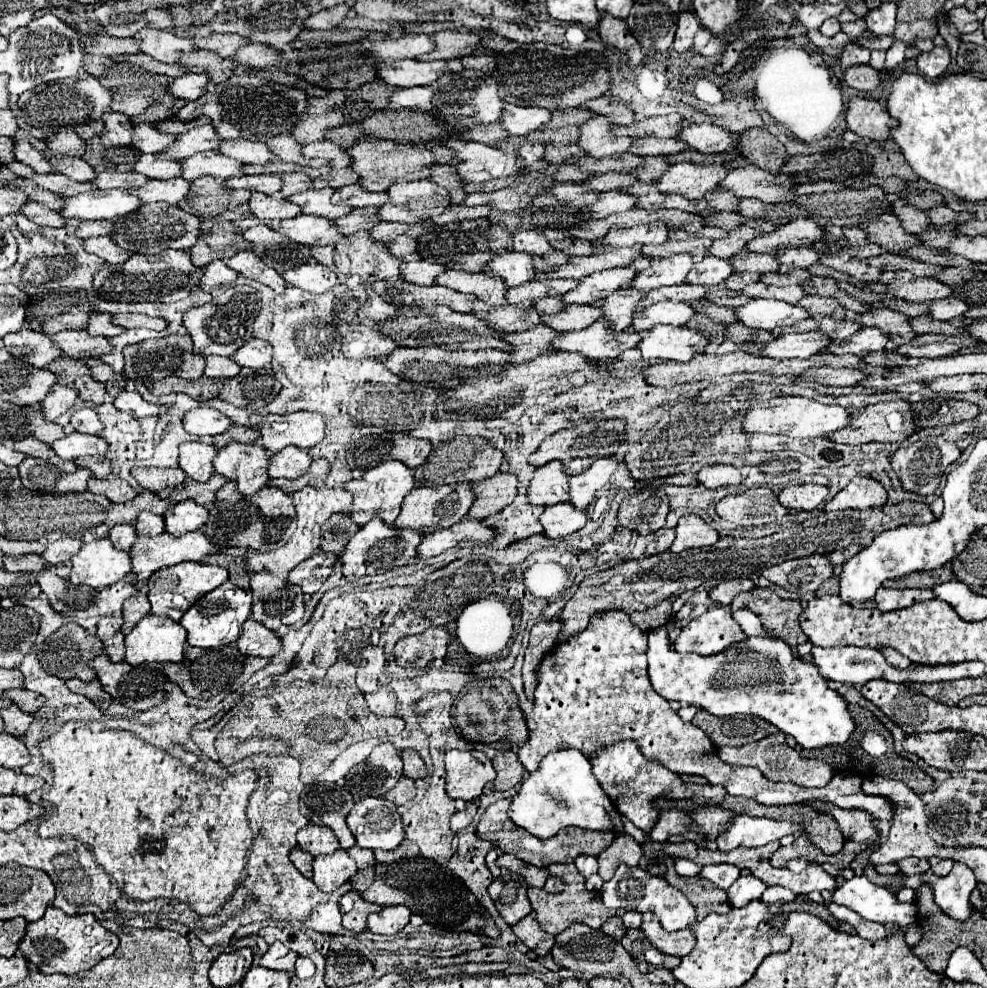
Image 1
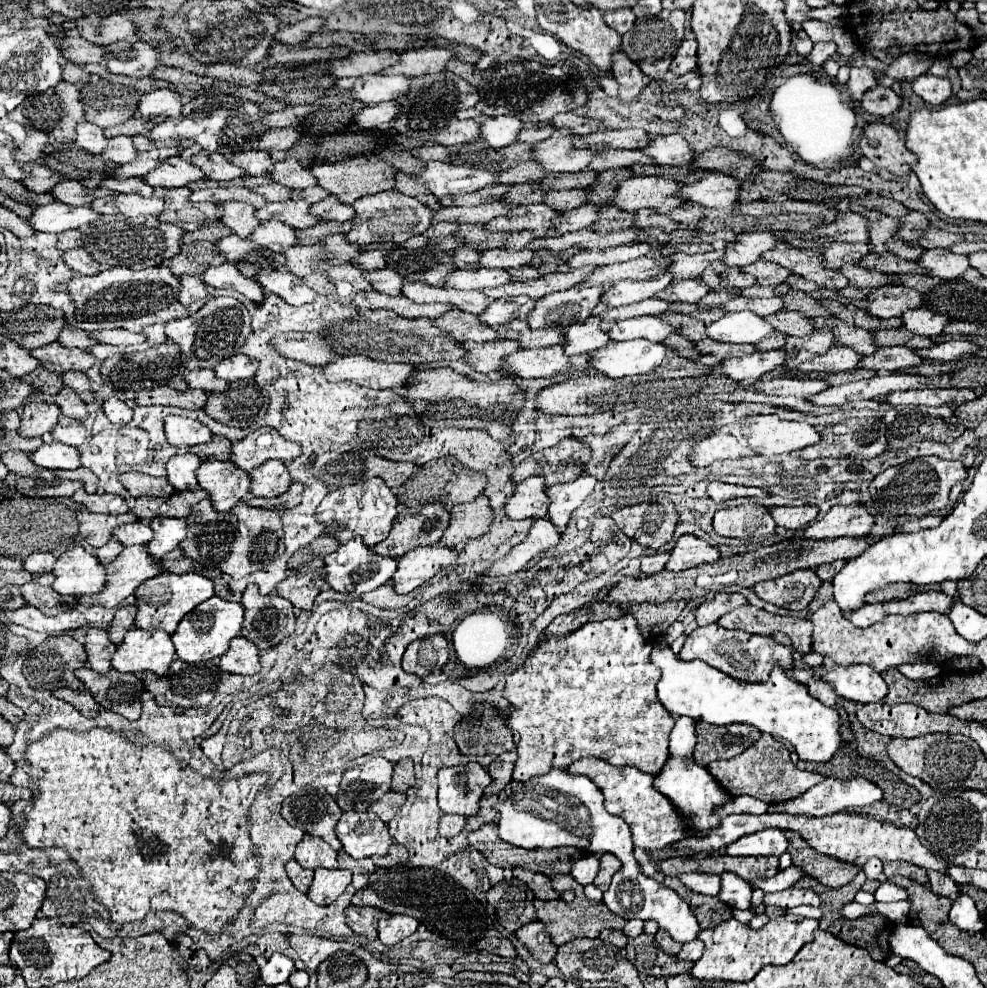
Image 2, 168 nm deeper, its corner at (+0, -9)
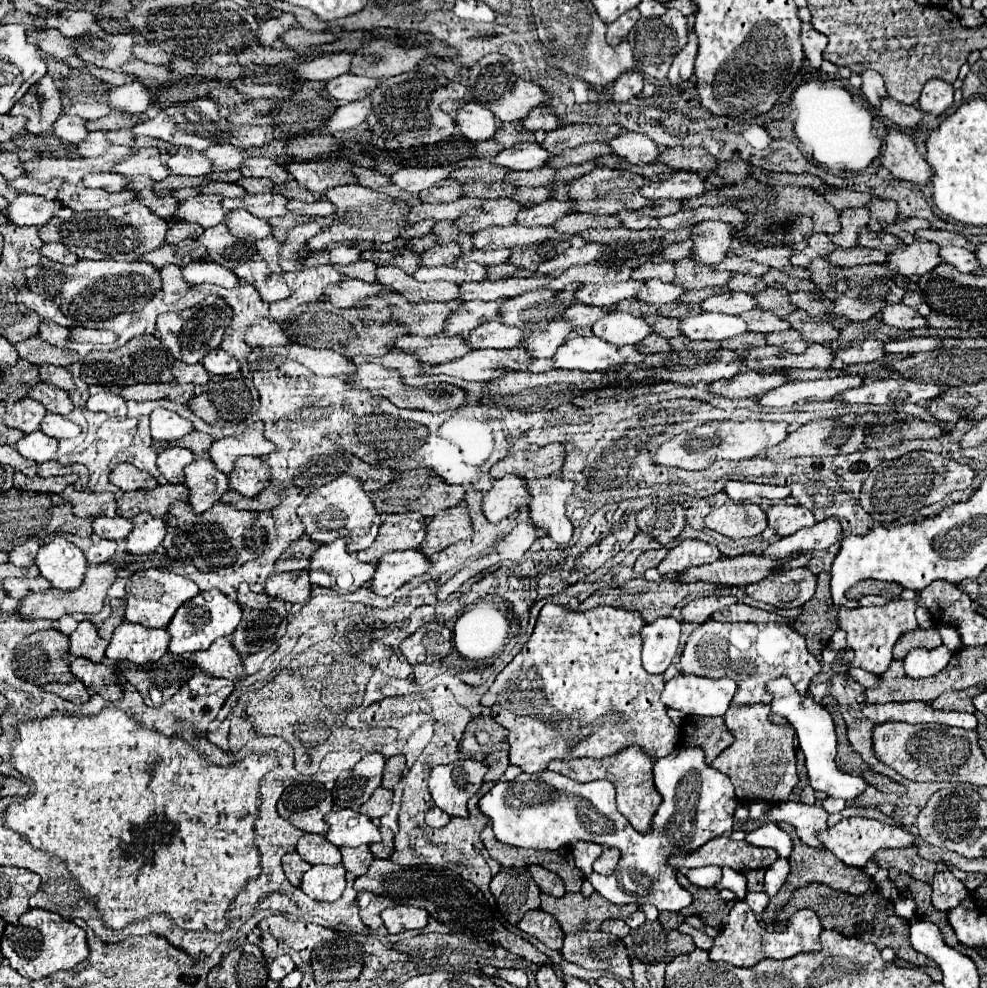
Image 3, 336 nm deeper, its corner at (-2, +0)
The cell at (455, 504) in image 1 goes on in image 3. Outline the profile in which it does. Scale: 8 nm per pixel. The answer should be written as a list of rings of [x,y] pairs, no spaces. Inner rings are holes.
[[[416,511],[384,515],[378,537],[368,549],[360,551],[356,557],[364,563],[374,563],[384,553],[390,553],[390,551],[418,549],[420,543],[424,541],[424,535],[426,535],[426,519]]]

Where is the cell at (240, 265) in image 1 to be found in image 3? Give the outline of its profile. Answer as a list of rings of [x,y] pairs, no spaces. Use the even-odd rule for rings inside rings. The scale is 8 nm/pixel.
[[[212,261],[188,263],[186,267],[182,267],[182,277],[190,285],[212,283],[212,285],[220,285],[220,287],[226,287],[226,289],[232,289],[232,287],[240,285],[240,281],[236,279],[236,275],[232,271],[228,271],[226,267],[222,267],[218,263],[212,263]]]

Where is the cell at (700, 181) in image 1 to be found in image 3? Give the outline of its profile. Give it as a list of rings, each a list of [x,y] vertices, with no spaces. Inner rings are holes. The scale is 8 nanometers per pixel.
[[[598,167],[592,169],[590,173],[570,181],[568,187],[568,197],[572,201],[576,201],[576,209],[572,209],[572,213],[590,213],[590,215],[614,215],[622,209],[640,209],[644,205],[648,205],[648,199],[644,199],[638,189],[646,183],[644,177],[640,175],[632,175],[628,171],[614,171],[614,169],[606,169],[606,167]]]

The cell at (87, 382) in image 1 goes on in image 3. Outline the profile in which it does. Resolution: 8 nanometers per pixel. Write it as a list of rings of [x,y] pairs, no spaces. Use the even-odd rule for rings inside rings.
[[[38,383],[28,389],[28,397],[34,401],[40,401],[46,411],[56,413],[56,415],[68,415],[72,411],[72,403],[68,399],[68,393],[62,389],[54,389],[48,383]]]

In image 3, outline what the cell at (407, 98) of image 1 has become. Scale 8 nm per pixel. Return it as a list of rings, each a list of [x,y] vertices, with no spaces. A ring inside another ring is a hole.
[[[368,99],[354,101],[354,103],[344,103],[328,117],[328,121],[324,125],[324,131],[328,135],[336,135],[340,131],[354,129],[354,127],[358,127],[366,121],[366,117],[370,115],[370,109],[372,109],[372,103]]]

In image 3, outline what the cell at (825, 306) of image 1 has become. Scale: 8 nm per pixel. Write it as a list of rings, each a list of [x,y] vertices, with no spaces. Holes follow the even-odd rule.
[[[750,309],[750,311],[742,313],[740,317],[746,321],[748,331],[752,331],[752,333],[764,333],[764,335],[766,335],[766,333],[790,329],[790,325],[788,325],[784,319],[780,319],[778,315],[774,315],[774,313],[770,313],[770,311]]]

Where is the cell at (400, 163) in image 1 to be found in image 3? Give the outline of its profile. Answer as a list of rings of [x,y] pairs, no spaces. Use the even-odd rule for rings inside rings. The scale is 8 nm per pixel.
[[[328,159],[324,163],[318,161],[302,161],[284,165],[288,175],[292,175],[304,189],[312,193],[324,193],[330,187],[354,183],[354,175],[346,173],[344,159]]]

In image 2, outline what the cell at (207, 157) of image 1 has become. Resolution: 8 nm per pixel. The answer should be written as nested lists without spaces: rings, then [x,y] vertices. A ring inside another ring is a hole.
[[[182,156],[164,160],[154,172],[146,176],[146,182],[154,188],[180,188],[196,180],[202,180],[202,170],[186,162]]]

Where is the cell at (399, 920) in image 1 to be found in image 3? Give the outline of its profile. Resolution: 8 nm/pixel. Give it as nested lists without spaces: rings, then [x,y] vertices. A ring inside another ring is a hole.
[[[396,905],[388,907],[382,913],[384,925],[388,933],[402,933],[406,929],[422,929],[428,923],[428,911],[420,907],[408,907],[408,905]]]

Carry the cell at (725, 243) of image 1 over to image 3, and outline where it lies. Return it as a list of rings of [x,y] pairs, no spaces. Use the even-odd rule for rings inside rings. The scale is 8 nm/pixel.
[[[662,261],[662,263],[644,263],[632,271],[632,279],[646,281],[646,279],[660,279],[664,283],[670,283],[674,279],[674,263]]]

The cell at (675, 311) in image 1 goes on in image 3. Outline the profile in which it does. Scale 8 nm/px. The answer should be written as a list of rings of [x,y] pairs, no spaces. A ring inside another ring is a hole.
[[[610,313],[592,325],[592,333],[612,345],[636,345],[652,329],[646,325],[642,317],[634,317],[630,313]]]

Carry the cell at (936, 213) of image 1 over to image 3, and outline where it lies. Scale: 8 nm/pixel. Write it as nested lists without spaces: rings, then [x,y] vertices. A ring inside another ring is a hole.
[[[874,197],[868,205],[870,209],[870,221],[868,221],[868,229],[870,231],[882,231],[888,223],[894,223],[898,217],[896,213],[896,203],[890,199],[880,199]]]

